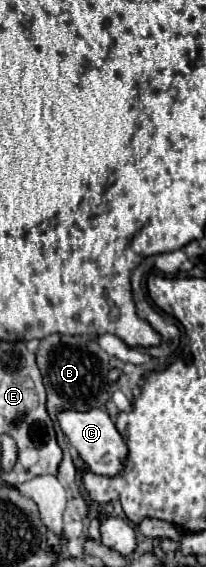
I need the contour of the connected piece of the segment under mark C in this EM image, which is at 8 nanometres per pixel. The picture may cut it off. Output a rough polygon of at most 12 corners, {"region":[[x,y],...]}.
{"region":[[105,409],[57,413],[93,473],[115,475],[127,445]]}

